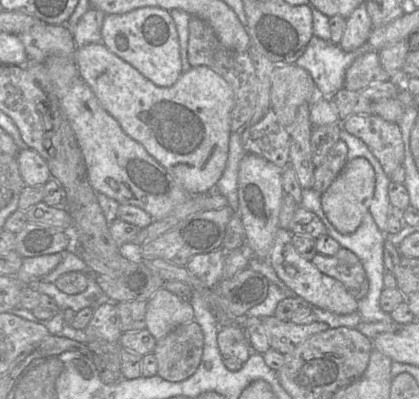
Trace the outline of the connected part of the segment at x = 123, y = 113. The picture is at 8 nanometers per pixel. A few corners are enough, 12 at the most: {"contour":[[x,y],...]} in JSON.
{"contour":[[103,43],[79,75],[191,194],[216,192],[234,92],[207,66],[159,87]]}

